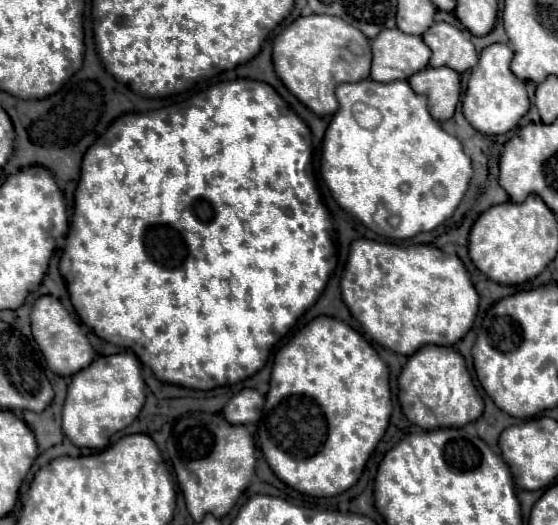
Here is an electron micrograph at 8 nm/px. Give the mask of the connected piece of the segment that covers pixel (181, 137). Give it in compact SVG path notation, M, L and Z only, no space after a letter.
M242 78L220 82L186 101L146 114L120 116L84 154L80 182L74 192L72 226L60 258L60 274L66 280L72 306L80 320L90 326L98 338L122 348L132 348L142 364L148 366L158 380L168 384L212 390L254 376L266 364L277 336L284 336L318 300L337 264L337 235L314 182L310 152L308 126L284 104L270 84L258 80Z

